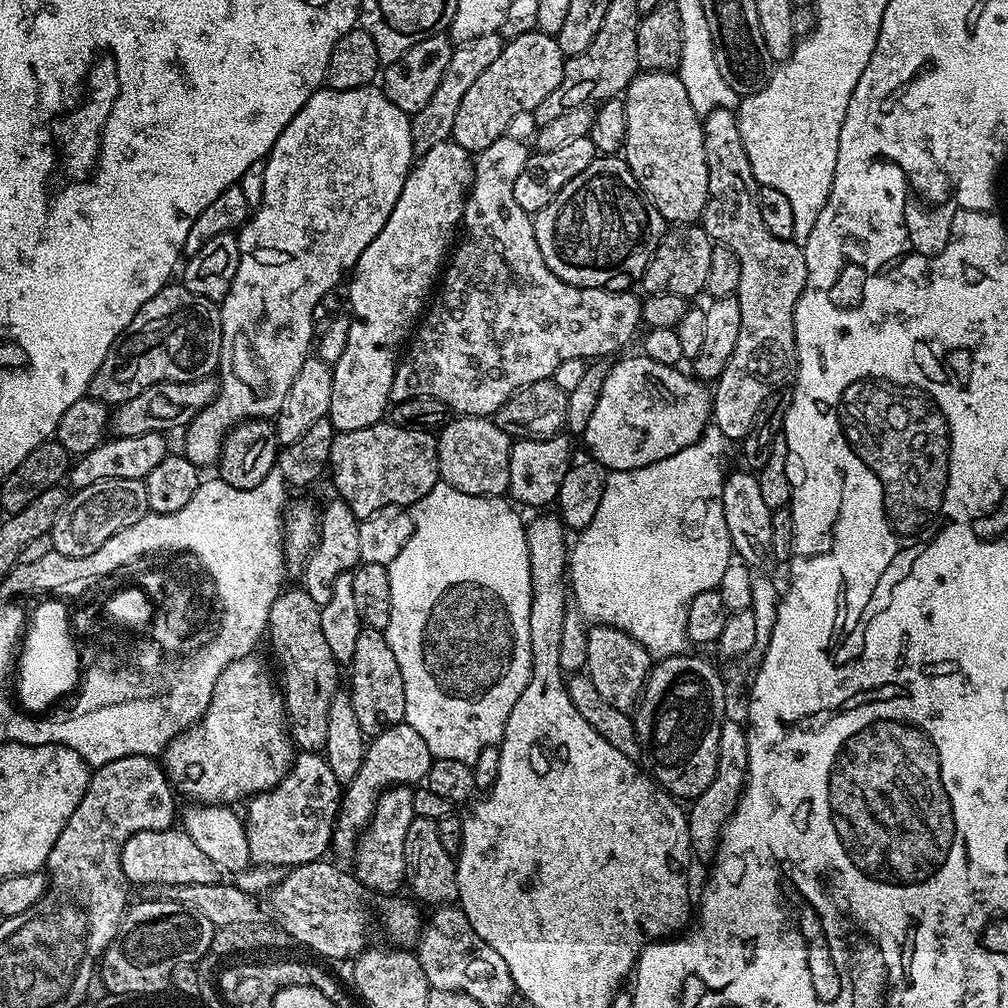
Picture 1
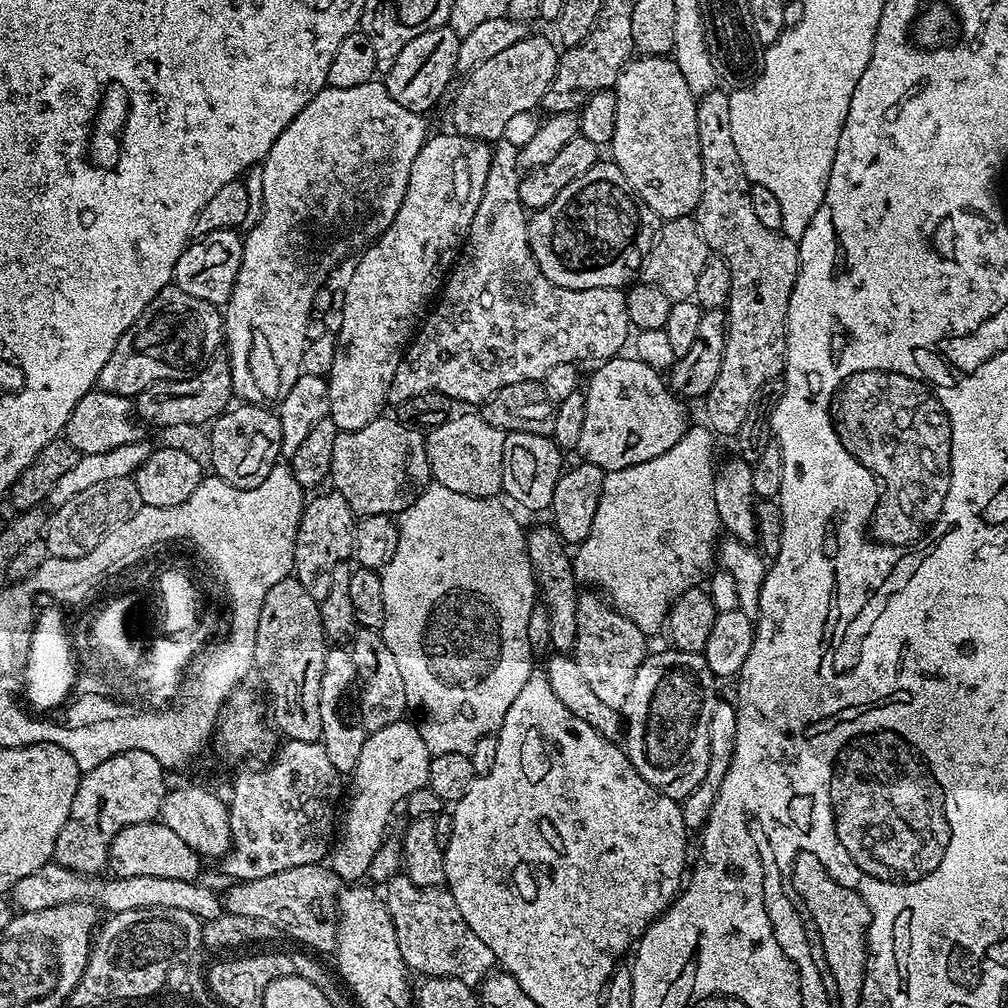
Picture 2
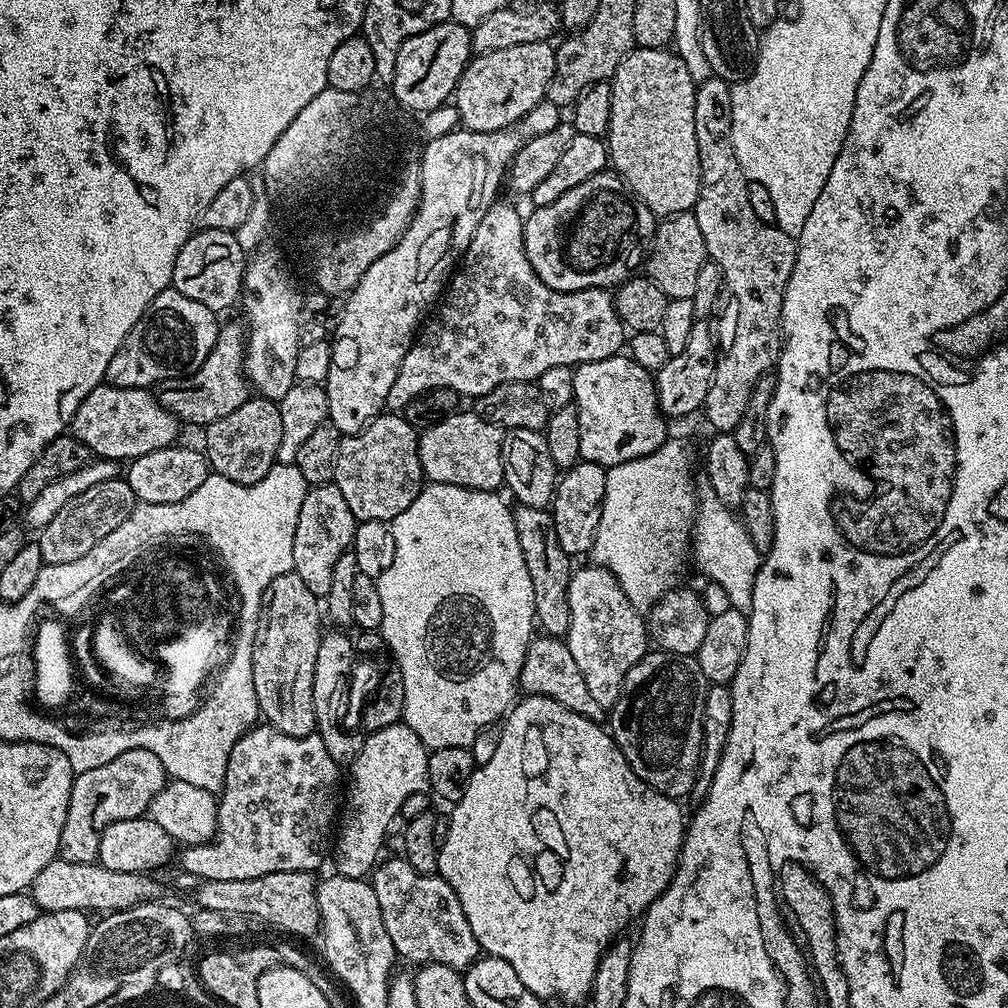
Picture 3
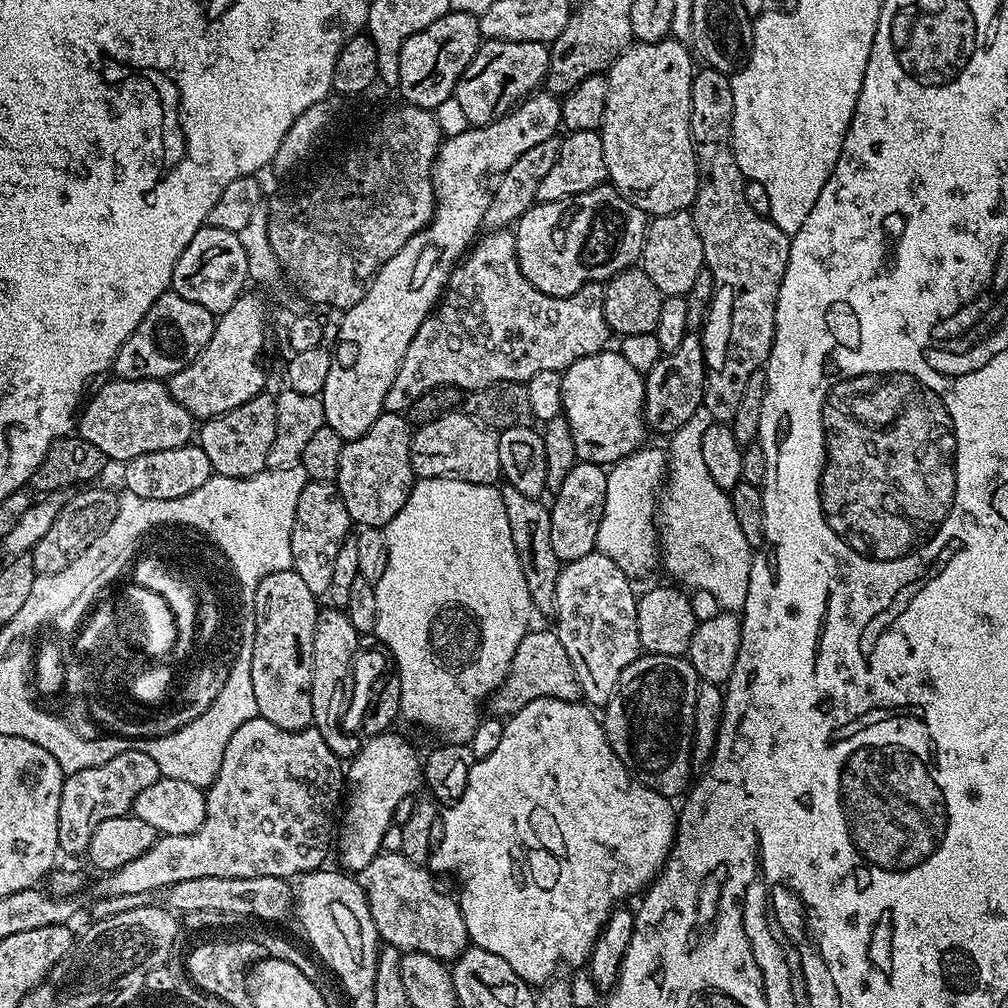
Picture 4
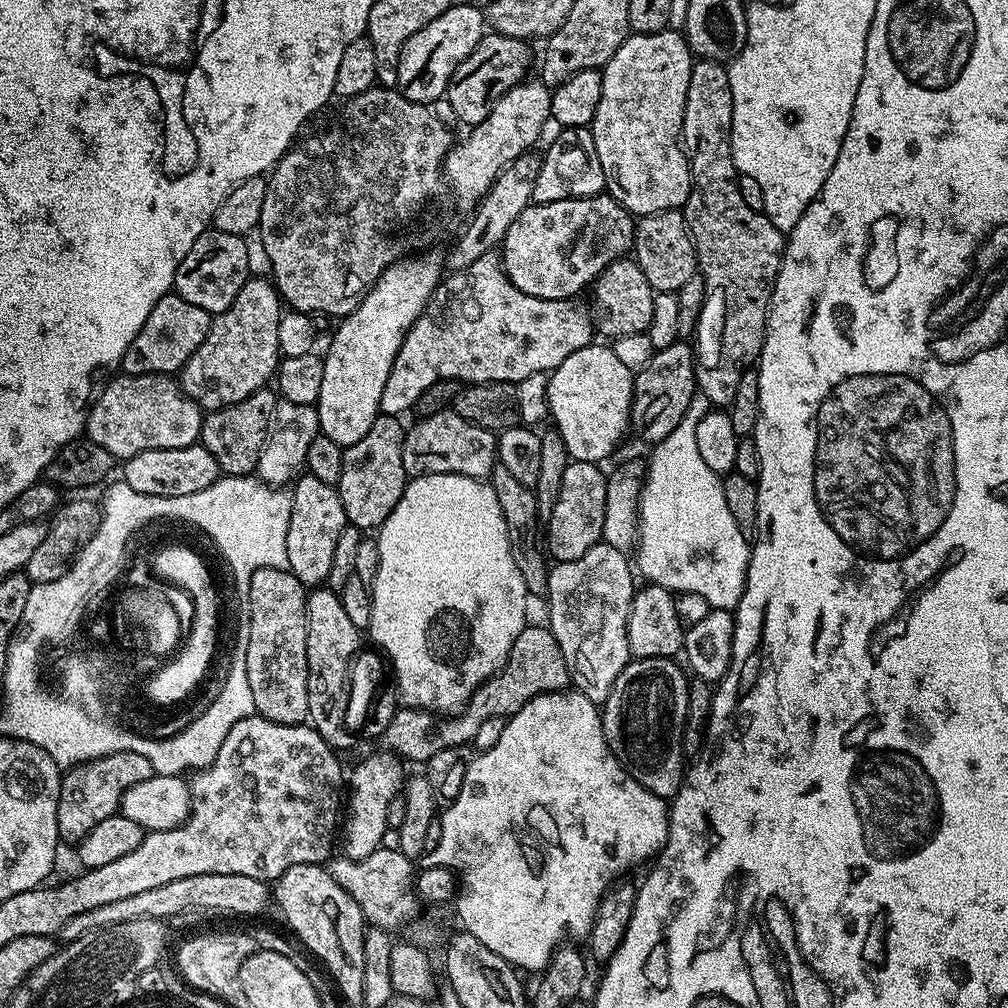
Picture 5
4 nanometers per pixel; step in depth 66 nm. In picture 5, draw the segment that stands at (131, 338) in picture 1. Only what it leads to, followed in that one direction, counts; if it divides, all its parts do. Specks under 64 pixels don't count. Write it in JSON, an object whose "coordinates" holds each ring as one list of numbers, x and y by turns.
{"coordinates":[[175,294,164,296,150,310,150,318,146,318,134,342,130,342,122,361,123,371,129,376,179,373,198,346,202,346,212,322,213,317,202,306,194,306,194,302,186,302,186,298]]}

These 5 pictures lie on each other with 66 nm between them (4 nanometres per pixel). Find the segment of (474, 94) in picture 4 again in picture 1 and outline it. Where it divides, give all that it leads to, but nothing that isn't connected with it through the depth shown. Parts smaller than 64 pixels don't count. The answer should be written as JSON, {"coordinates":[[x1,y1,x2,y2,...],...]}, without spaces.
{"coordinates":[[537,30,511,37,505,43,502,54,498,54,498,58,494,58,494,62,490,62,482,74,478,74,474,86,470,86,462,102,458,102,458,115,454,117,450,139,462,146,462,150,473,154,486,150,490,142,511,129,508,127,523,112,524,115,531,114,538,102,542,102,542,98,546,98,546,94,550,94,550,90,562,82,565,59,562,50,558,50,555,36]]}

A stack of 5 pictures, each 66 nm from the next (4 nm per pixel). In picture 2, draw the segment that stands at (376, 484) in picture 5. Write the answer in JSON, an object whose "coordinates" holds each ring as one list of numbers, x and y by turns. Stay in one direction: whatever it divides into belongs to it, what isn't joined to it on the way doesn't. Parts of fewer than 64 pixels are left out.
{"coordinates":[[377,418,353,432,337,431,330,484,346,498,357,517,399,514,433,483,426,454,426,436,399,418]]}

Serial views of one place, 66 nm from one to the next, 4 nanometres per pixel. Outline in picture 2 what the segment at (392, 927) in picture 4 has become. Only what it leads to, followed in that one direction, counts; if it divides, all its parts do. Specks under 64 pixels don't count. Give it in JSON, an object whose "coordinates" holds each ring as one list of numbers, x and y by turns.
{"coordinates":[[397,874,387,881,382,895,394,922,394,934,398,936,398,950,402,950,404,964,413,972,421,972,421,977,445,976,458,978,473,986,479,985,485,976,497,967,495,954,466,926,458,902,447,887,423,888,403,874]]}

